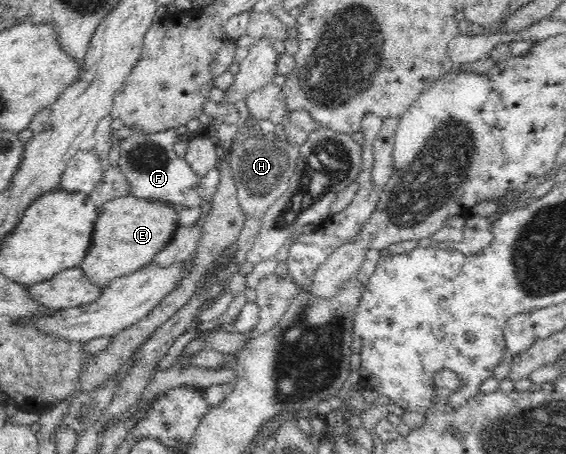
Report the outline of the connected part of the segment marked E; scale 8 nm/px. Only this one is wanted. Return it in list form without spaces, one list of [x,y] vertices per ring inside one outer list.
[[[133,195],[114,197],[106,201],[98,211],[90,247],[82,259],[80,269],[88,276],[88,280],[101,288],[106,288],[112,279],[135,273],[150,263],[154,255],[172,241],[180,226],[174,205],[137,199]]]

